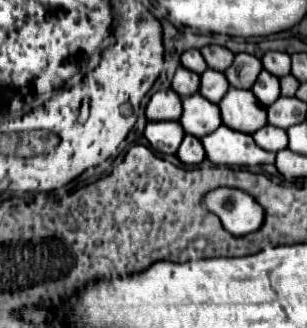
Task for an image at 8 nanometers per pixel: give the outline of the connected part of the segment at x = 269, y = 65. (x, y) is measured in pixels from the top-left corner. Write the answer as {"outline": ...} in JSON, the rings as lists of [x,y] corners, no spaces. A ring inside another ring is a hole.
{"outline":[[[267,51],[261,61],[263,61],[263,67],[275,77],[283,77],[291,71],[291,59],[283,51]]]}

